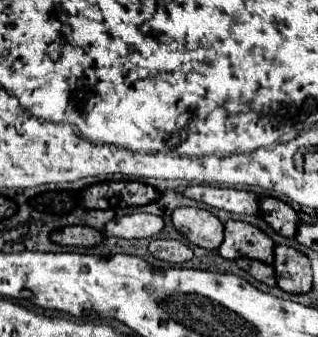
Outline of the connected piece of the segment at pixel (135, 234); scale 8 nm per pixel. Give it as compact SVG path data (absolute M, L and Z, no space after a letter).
M133 213L113 219L105 225L107 235L123 237L123 239L139 239L139 237L155 237L163 229L163 219L151 213Z

